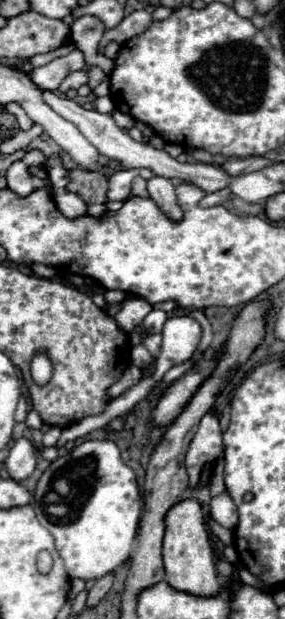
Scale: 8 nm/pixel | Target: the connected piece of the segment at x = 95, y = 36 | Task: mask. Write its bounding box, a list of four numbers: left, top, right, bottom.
[71,16,113,74]

